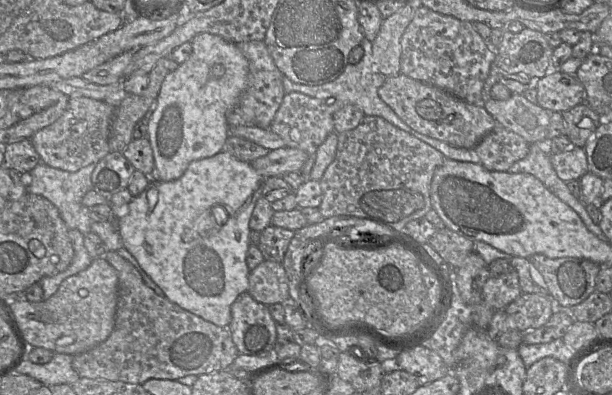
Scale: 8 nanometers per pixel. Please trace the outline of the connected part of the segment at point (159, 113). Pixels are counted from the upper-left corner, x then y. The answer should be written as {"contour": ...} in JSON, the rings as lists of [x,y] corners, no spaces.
{"contour":[[[199,33],[190,41],[192,53],[188,60],[169,72],[158,94],[148,124],[148,139],[154,157],[152,181],[173,181],[180,178],[192,161],[212,157],[221,152],[229,138],[227,111],[239,105],[248,83],[249,63],[237,44],[211,33]]]}

